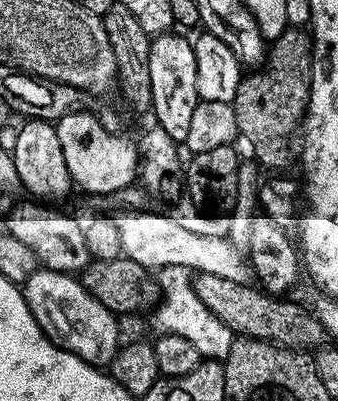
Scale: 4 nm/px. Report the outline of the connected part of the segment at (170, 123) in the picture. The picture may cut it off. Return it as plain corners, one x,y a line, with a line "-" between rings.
176,32
157,34
151,38
149,52
149,80
151,81
150,109
155,110
158,129
166,132
176,144
186,143
189,128
193,125
189,119
193,116
193,108
197,108
200,96
197,92
197,62
195,47
186,42

